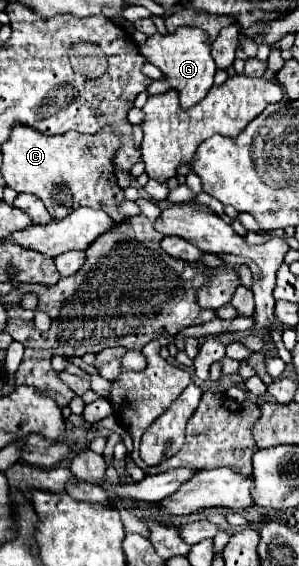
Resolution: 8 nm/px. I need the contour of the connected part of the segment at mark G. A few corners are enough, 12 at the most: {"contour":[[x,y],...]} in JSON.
{"contour":[[203,29],[147,37],[139,51],[165,73],[149,95],[177,89],[199,103],[217,65]]}

